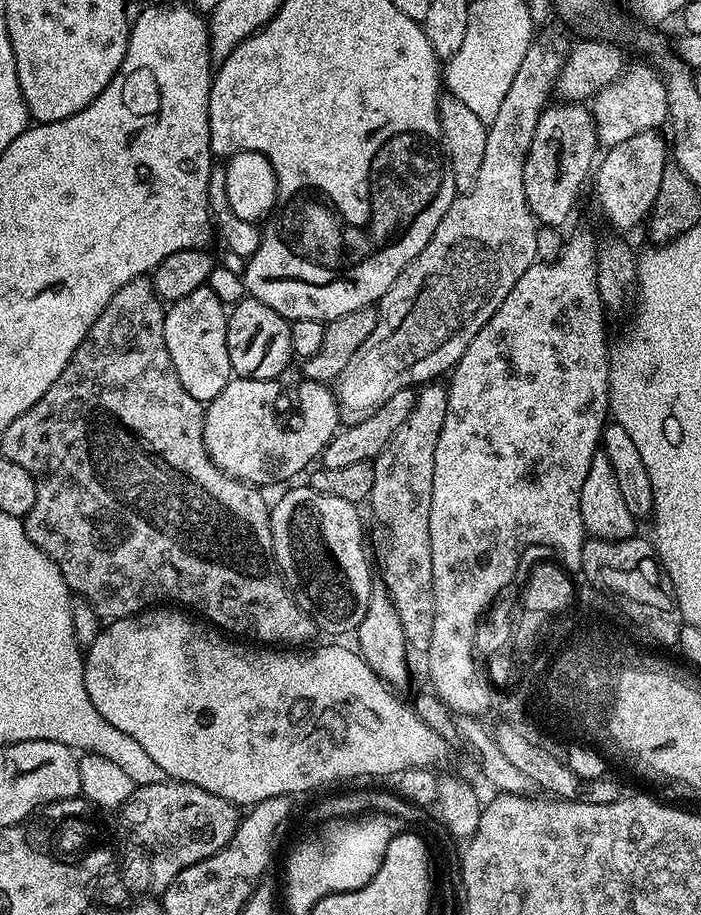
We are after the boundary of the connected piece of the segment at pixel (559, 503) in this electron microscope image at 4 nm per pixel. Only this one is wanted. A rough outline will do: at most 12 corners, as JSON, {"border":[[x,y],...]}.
{"border":[[597,237],[532,264],[451,369],[431,691],[480,718],[488,610],[582,558],[610,416]]}

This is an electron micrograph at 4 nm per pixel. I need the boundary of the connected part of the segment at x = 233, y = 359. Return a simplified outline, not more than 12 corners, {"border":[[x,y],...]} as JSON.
{"border":[[245,298],[228,312],[233,377],[274,380],[294,360],[291,323]]}

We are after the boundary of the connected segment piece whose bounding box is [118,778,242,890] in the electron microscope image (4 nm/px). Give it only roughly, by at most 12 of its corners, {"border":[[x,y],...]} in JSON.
{"border":[[171,778],[133,787],[118,828],[160,890],[227,846],[241,809]]}

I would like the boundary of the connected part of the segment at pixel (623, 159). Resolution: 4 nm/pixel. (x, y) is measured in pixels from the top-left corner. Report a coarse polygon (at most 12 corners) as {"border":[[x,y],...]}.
{"border":[[659,131],[607,149],[596,204],[616,228],[649,215],[670,148]]}

